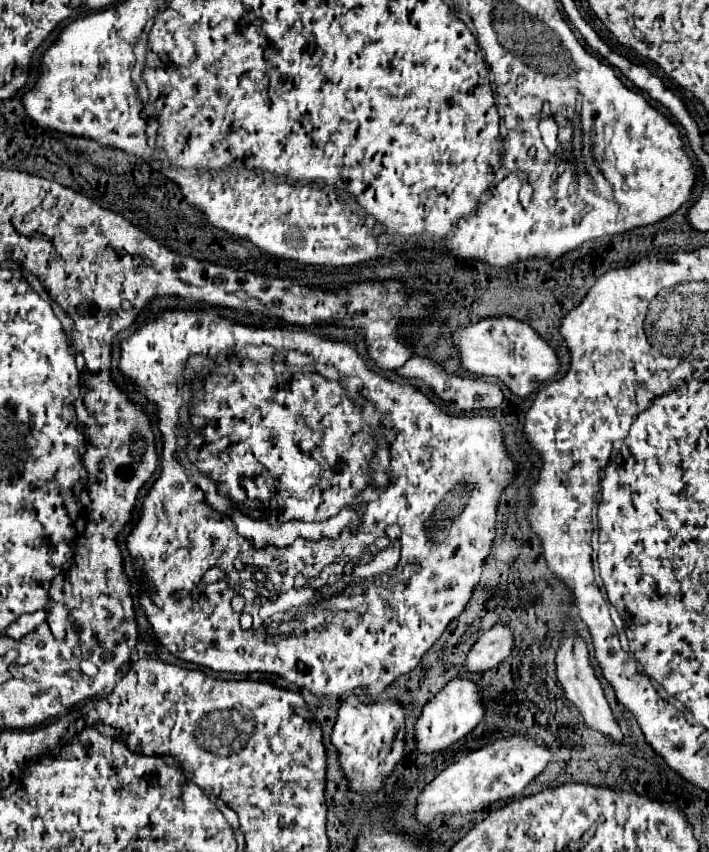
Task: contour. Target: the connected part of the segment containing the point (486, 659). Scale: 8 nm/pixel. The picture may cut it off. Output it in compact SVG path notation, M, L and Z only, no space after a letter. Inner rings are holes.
M495 624L487 630L469 650L463 668L467 672L485 672L505 660L513 650L511 630L503 624Z

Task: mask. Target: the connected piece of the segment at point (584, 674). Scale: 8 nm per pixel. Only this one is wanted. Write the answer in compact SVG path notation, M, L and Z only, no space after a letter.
M567 634L567 638L561 642L561 648L557 652L557 678L559 682L563 684L563 690L565 690L565 696L567 700L571 700L579 712L583 714L585 718L585 724L609 738L613 738L615 742L619 742L623 738L623 732L609 708L609 702L607 698L603 696L603 688L601 688L601 682L597 680L591 664L589 664L589 654L587 654L587 646L581 638L575 638L571 634Z

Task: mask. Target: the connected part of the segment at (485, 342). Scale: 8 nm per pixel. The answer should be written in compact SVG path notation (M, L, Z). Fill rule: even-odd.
M509 316L485 318L473 326L459 326L451 334L451 342L459 352L459 364L467 372L497 378L519 398L527 398L543 382L551 380L559 368L553 348L543 342L529 324Z

